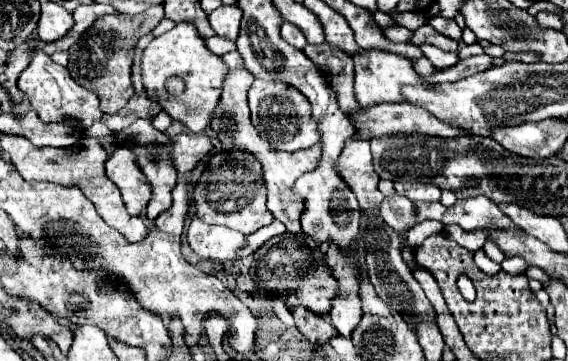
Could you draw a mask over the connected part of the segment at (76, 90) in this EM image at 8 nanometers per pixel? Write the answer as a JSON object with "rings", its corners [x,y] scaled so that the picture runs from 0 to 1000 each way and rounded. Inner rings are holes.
{"rings":[[[70,139],[60,144],[56,172],[35,205],[32,244],[46,260],[46,271],[53,277],[56,299],[67,310],[74,338],[116,338],[134,355],[158,355],[169,332],[180,327],[173,266],[134,233],[113,183],[92,172],[92,161]]]}

